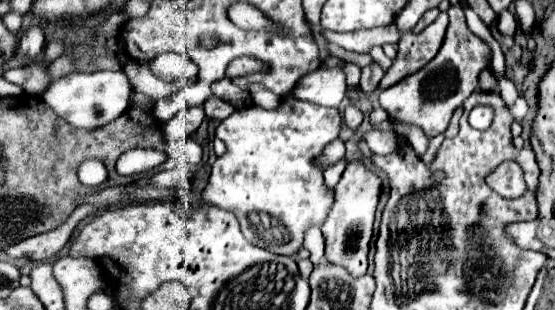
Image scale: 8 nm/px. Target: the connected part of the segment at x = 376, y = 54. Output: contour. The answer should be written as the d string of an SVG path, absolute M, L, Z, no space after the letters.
M373 46L371 50L369 50L369 54L373 60L377 62L383 70L385 70L385 72L391 67L392 60L385 55L382 47Z

